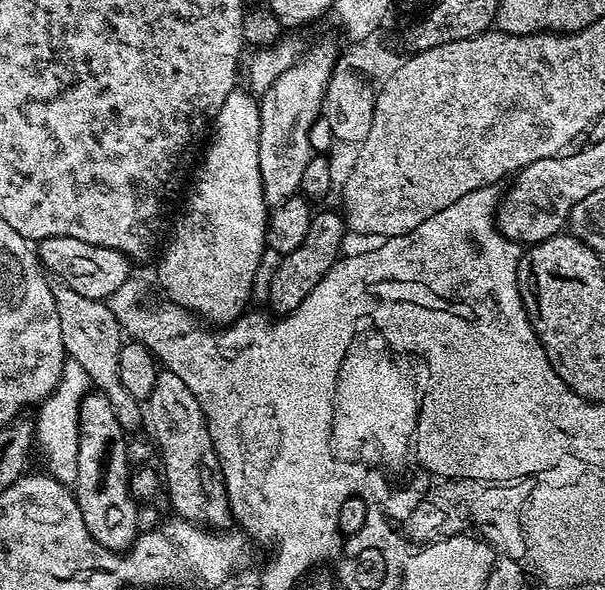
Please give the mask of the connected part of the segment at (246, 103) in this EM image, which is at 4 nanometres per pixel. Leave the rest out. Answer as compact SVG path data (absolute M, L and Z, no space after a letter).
M234 89L227 101L223 101L223 109L219 109L211 138L203 151L205 164L197 175L193 196L186 201L181 220L172 224L171 238L156 264L161 285L169 294L166 295L168 302L185 308L202 320L210 319L205 321L213 325L228 325L246 314L250 306L249 294L253 291L253 282L257 279L261 258L265 255L265 249L267 251L267 232L271 220L260 173L261 104L248 90L241 90Z

